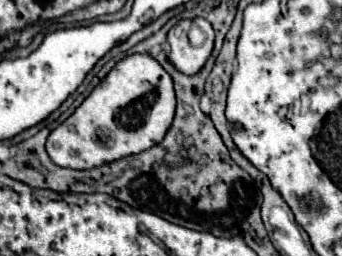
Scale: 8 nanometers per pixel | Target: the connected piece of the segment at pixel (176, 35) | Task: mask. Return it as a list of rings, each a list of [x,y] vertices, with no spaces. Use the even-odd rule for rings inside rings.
[[[192,18],[192,20],[180,20],[174,28],[168,32],[168,44],[170,62],[182,72],[182,74],[196,74],[206,60],[212,54],[214,46],[214,30],[206,18]],[[198,26],[204,32],[204,42],[200,46],[194,46],[188,38],[190,28]]]

